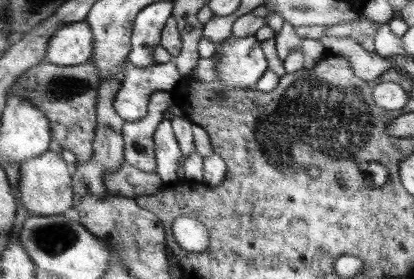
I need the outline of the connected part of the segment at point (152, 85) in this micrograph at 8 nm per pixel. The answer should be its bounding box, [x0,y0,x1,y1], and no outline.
[113,58,182,122]

